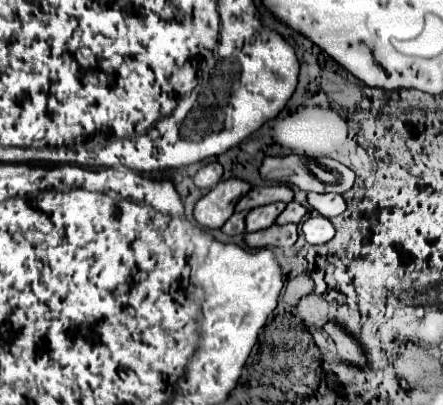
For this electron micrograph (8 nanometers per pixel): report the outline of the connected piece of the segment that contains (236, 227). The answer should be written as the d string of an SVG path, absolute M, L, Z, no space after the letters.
M236 212L232 214L226 224L222 226L222 232L228 234L228 236L236 236L236 234L242 234L244 232L244 218L246 218L246 212Z

